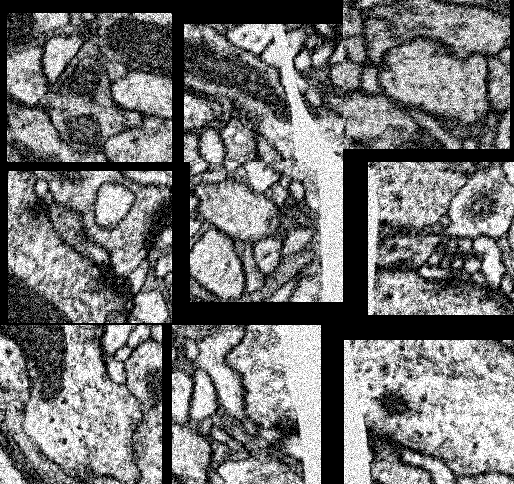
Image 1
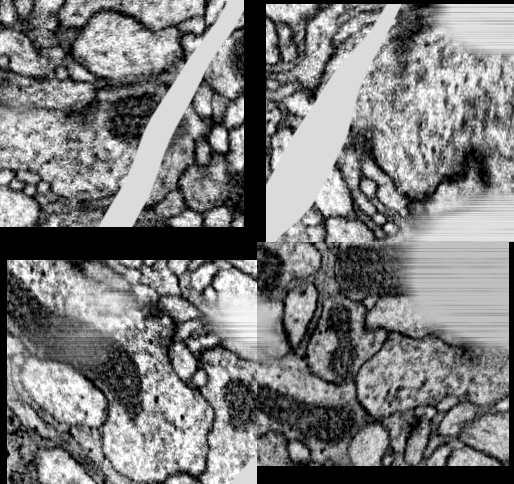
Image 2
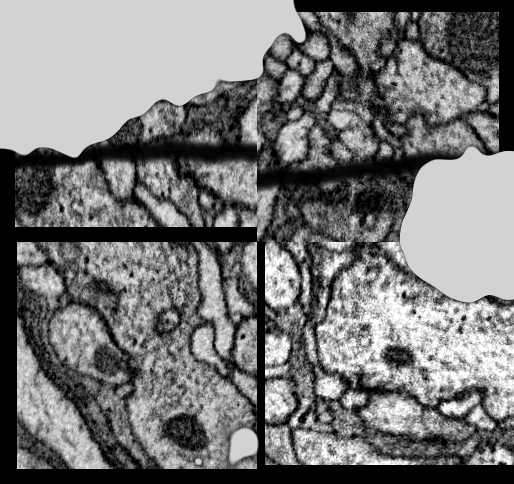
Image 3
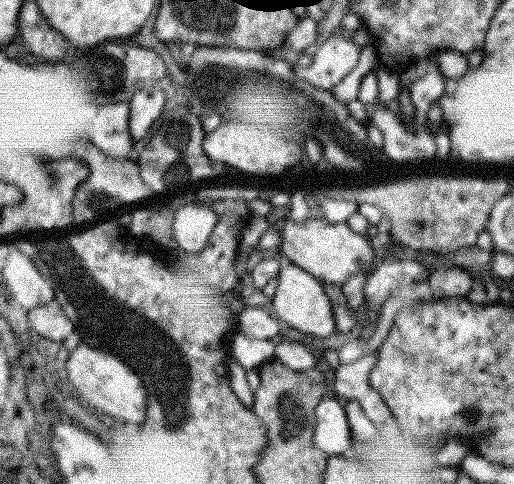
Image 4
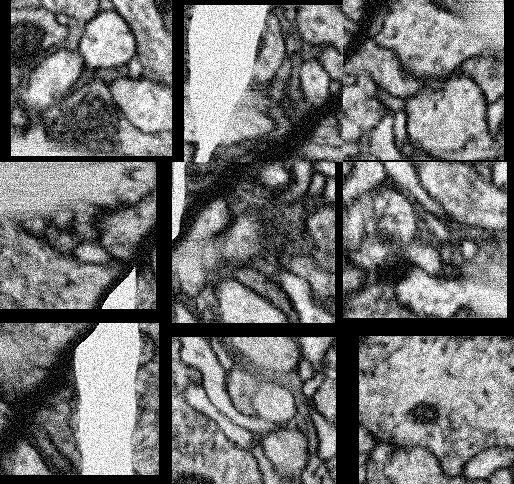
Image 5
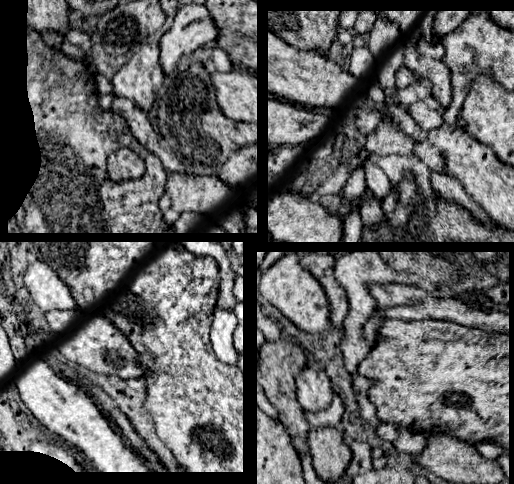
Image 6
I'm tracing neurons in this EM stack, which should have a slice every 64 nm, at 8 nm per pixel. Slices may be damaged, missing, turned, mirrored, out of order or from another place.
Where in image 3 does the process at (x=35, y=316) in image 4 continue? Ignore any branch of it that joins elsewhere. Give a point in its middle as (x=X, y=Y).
(x=47, y=281)

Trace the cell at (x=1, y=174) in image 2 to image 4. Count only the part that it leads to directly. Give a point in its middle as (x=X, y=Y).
(x=335, y=212)

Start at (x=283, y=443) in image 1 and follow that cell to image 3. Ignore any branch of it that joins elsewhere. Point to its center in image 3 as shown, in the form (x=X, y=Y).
(x=354, y=398)

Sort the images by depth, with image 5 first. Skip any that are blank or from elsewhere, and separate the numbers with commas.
5, 3, 6, 1, 4, 2

